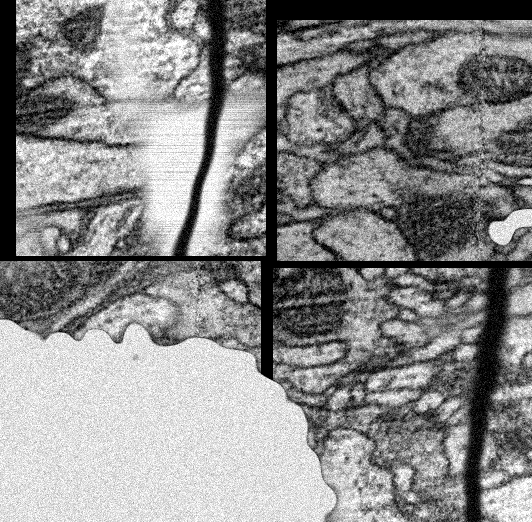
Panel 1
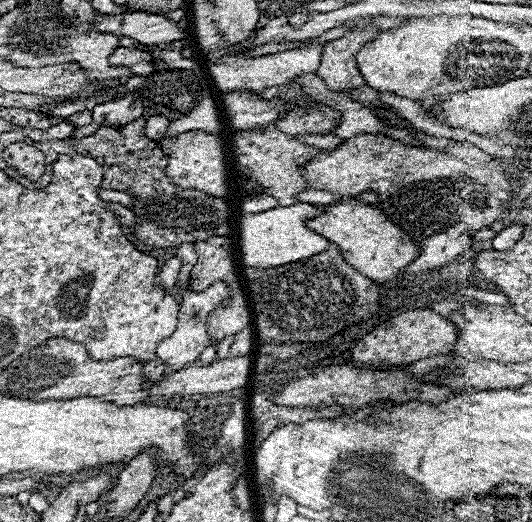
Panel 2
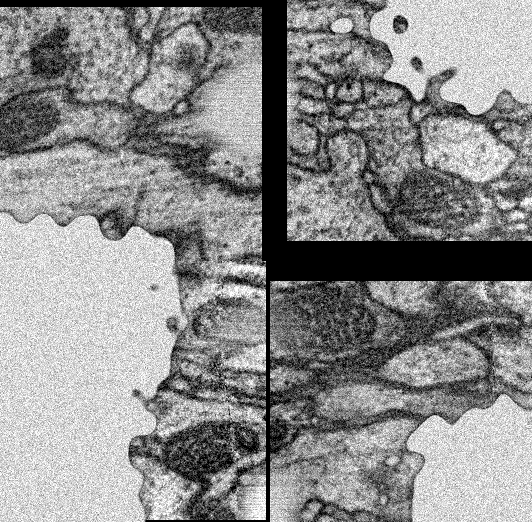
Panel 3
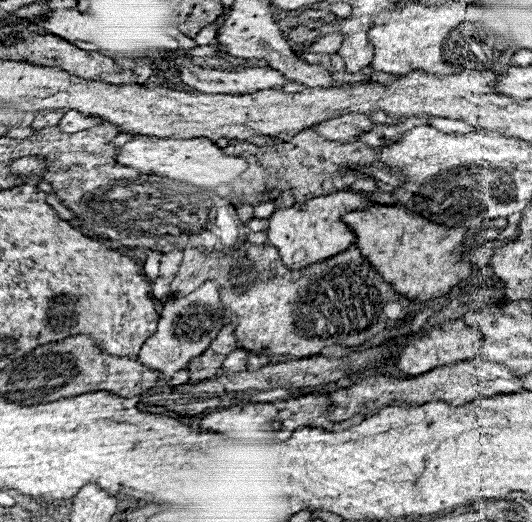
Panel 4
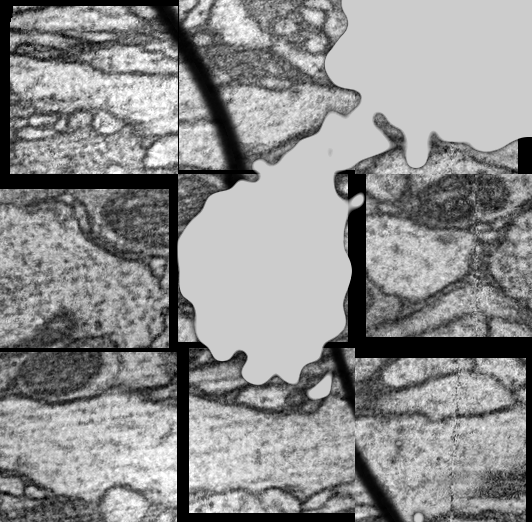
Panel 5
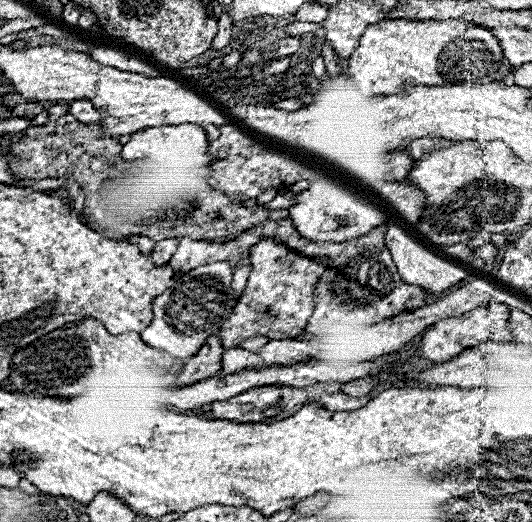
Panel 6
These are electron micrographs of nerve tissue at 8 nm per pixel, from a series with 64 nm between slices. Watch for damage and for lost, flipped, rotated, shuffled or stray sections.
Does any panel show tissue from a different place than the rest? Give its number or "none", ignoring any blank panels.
none

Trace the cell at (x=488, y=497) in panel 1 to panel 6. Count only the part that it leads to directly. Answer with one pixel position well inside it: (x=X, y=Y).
(x=341, y=208)

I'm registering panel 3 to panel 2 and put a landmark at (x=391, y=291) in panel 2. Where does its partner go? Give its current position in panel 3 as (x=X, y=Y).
(x=408, y=316)

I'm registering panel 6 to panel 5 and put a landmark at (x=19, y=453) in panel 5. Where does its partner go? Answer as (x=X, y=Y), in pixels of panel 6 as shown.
(x=12, y=448)

